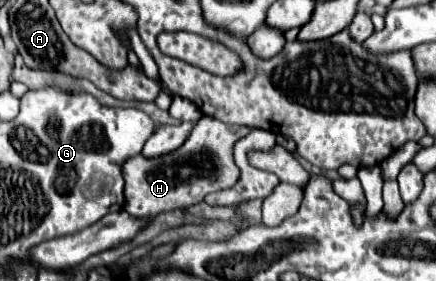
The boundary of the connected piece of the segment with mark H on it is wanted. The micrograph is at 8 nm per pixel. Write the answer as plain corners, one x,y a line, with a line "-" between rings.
203,115
187,135
187,141
173,153
145,159
143,155
125,161
125,211
139,219
151,219
167,211
185,209
201,203
207,193
229,189
239,179
239,167
233,161
233,143
249,133
247,127
227,125
219,119

